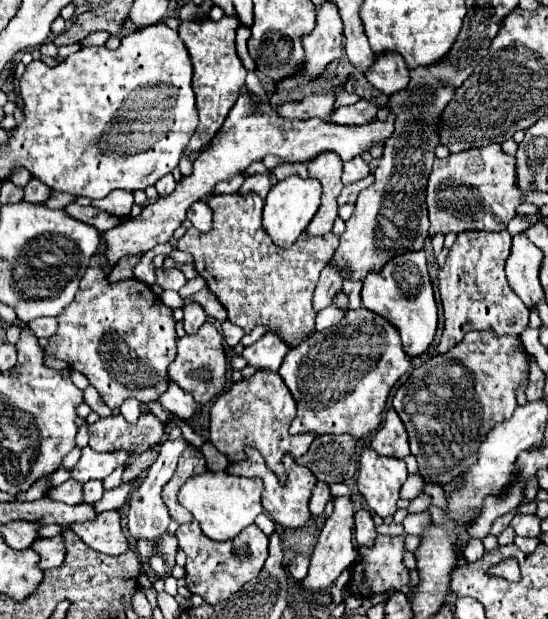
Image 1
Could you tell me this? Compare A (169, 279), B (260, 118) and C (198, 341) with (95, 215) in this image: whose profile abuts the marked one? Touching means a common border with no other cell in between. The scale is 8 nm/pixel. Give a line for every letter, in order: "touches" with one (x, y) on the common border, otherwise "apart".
A: apart
B: touches (111, 228)
C: apart

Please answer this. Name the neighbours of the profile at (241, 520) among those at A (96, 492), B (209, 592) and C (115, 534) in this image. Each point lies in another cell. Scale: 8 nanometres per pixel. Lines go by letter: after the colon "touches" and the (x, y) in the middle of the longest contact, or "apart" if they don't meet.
A: apart
B: touches (213, 539)
C: apart

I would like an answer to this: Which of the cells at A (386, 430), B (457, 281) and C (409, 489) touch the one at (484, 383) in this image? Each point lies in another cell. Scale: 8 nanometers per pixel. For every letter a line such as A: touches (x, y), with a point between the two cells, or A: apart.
A: touches (404, 427)
B: touches (479, 330)
C: touches (422, 477)

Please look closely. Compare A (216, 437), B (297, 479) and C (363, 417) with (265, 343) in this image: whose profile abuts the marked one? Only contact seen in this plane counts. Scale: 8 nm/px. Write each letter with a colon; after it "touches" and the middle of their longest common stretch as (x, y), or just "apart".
A: touches (270, 370)
B: apart
C: touches (283, 359)

